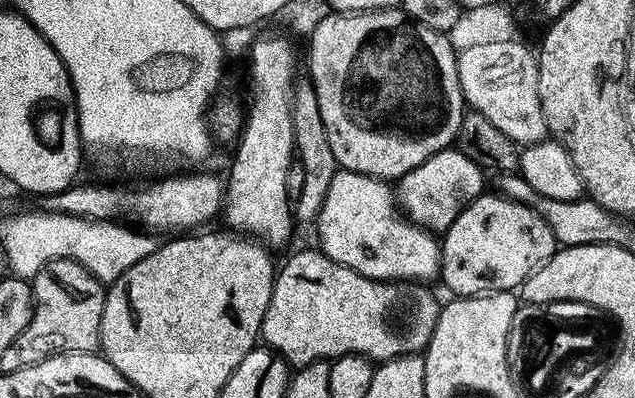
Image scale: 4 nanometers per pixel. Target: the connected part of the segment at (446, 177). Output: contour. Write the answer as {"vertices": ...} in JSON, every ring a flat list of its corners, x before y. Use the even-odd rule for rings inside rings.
{"vertices":[[456,147,442,149,436,155,424,159,420,167,408,171,396,181,396,201,401,212,414,225,435,235,445,234,448,227,472,203,481,197,484,192,482,186,484,171,468,155,464,155]]}

